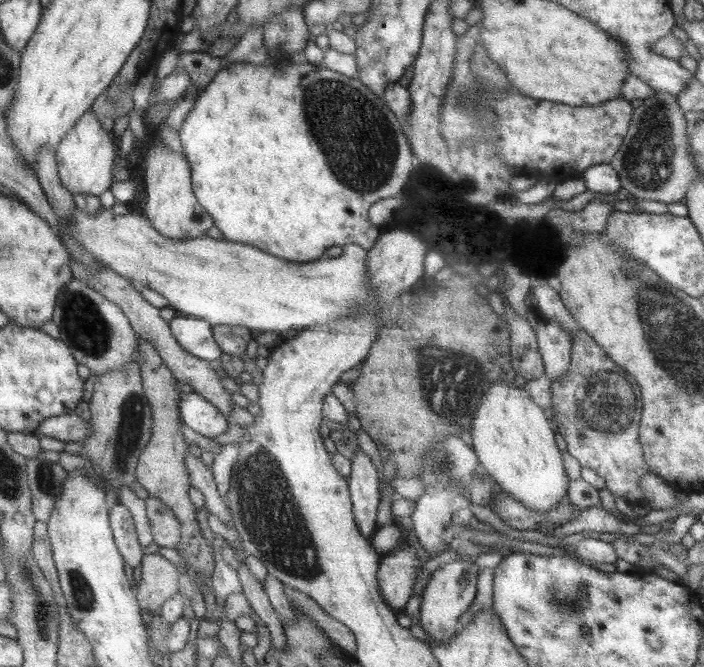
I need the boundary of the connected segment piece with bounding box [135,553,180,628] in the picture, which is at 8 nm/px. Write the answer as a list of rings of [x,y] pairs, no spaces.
[[[160,553],[142,557],[140,566],[142,579],[135,591],[146,628],[151,618],[149,612],[160,608],[166,600],[179,591],[180,574],[176,567]]]

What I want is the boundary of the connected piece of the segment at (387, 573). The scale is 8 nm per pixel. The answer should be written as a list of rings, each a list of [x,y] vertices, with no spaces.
[[[404,542],[397,547],[398,550],[382,555],[377,577],[384,600],[400,613],[408,598],[413,596],[416,570],[421,563],[416,549],[410,544]]]

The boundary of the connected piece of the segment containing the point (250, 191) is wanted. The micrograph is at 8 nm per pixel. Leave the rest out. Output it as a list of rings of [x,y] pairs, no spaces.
[[[301,58],[284,66],[237,62],[223,68],[198,95],[192,110],[182,123],[179,137],[183,146],[183,154],[191,166],[191,183],[194,194],[202,208],[212,217],[215,228],[222,233],[224,239],[248,244],[286,261],[310,263],[325,257],[324,253],[330,247],[343,248],[345,245],[358,244],[367,252],[374,247],[381,233],[378,226],[372,226],[369,221],[368,209],[381,198],[388,198],[402,192],[414,169],[414,164],[412,164],[414,153],[403,132],[399,116],[380,95],[367,87],[362,80],[350,78],[324,64],[312,64]]]

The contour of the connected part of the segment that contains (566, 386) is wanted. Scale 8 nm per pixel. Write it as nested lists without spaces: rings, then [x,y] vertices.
[[[579,330],[573,339],[571,360],[566,374],[552,381],[551,391],[553,408],[557,416],[557,431],[565,438],[567,451],[578,460],[581,468],[595,470],[604,478],[605,488],[608,488],[612,495],[620,496],[634,506],[644,503],[644,494],[640,492],[639,487],[640,481],[651,470],[644,458],[639,437],[643,402],[640,387],[634,377],[618,367],[585,330]]]

